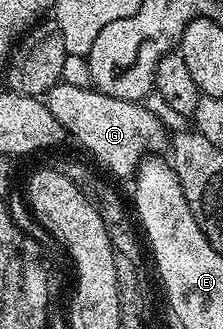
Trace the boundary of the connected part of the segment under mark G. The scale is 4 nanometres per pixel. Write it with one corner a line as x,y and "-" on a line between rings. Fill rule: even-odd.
56,84
46,94
46,104
50,115
62,123
65,132
76,136
76,141
89,153
96,157
97,166
105,165
116,177
131,178
140,168
142,154
140,149
160,151
165,148
166,133
164,125
147,109
144,103
111,98
102,94
95,87
70,86

